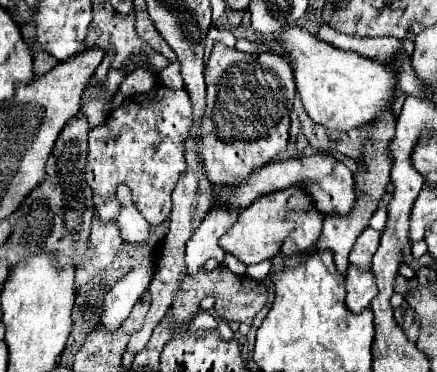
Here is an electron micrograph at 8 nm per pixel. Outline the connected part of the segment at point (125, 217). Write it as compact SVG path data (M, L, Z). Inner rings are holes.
M118 185L118 199L122 203L122 211L120 211L116 223L122 233L122 239L128 243L148 243L152 227L130 201L130 191L126 185Z

